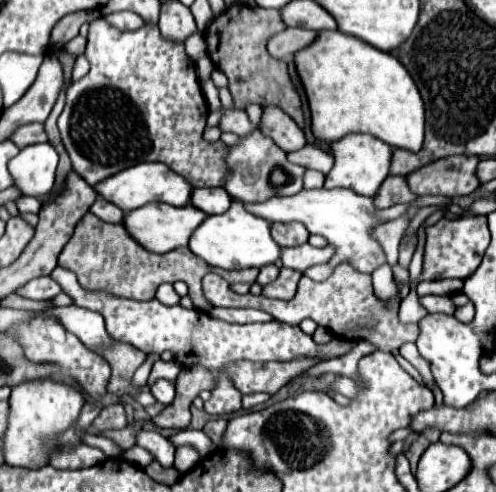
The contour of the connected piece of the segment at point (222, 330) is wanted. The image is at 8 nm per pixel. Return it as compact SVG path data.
M57 266L51 272L51 276L63 288L63 292L73 298L75 306L95 310L105 318L105 328L111 338L131 344L145 354L149 352L161 354L165 350L171 350L175 352L175 360L181 362L183 366L203 366L209 372L213 372L217 386L211 392L211 398L205 402L205 412L215 414L215 416L241 410L241 394L237 392L237 388L233 388L233 382L221 372L221 368L227 362L233 362L233 360L289 362L289 360L311 358L311 356L317 360L331 360L351 350L349 340L333 338L327 344L317 344L299 326L283 324L277 320L257 322L257 324L229 324L223 320L215 320L207 312L201 312L201 310L187 310L183 306L165 306L155 298L147 302L137 302L129 298L117 298L101 290L91 292L79 286L77 276L71 270L61 268L61 266Z

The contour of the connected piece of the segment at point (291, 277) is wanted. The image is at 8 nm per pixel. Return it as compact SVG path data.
M281 268L279 276L265 286L263 296L269 298L283 298L283 300L291 300L297 292L297 282L301 278L301 272L291 270L291 268Z

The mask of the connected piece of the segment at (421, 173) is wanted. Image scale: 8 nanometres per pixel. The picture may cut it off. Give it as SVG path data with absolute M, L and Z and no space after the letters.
M445 156L407 174L407 184L417 196L467 196L479 188L479 180L475 176L477 164L479 156Z

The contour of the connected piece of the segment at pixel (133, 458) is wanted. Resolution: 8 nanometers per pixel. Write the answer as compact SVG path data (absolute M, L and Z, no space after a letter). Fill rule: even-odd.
M133 446L133 448L125 450L125 452L123 452L123 458L129 460L131 464L141 466L141 468L145 468L149 462L153 462L153 456L151 456L145 448L139 448L139 446Z

